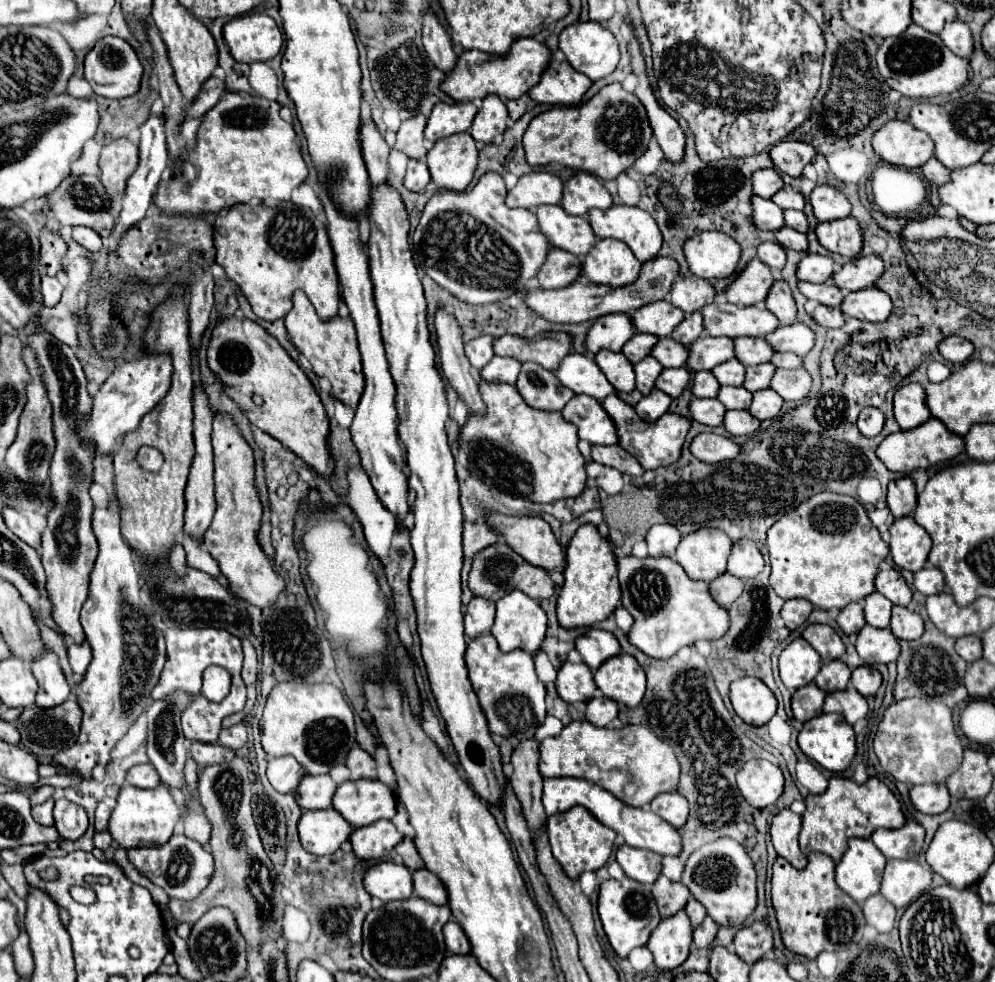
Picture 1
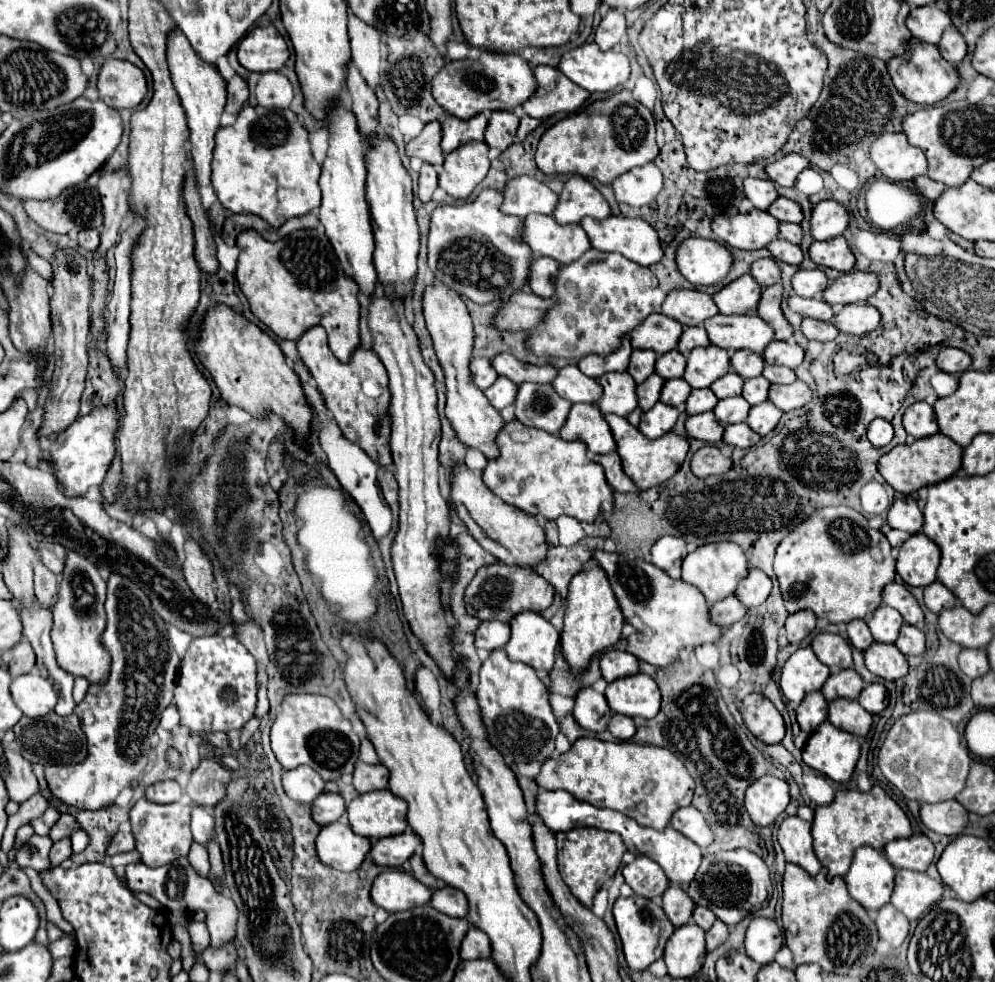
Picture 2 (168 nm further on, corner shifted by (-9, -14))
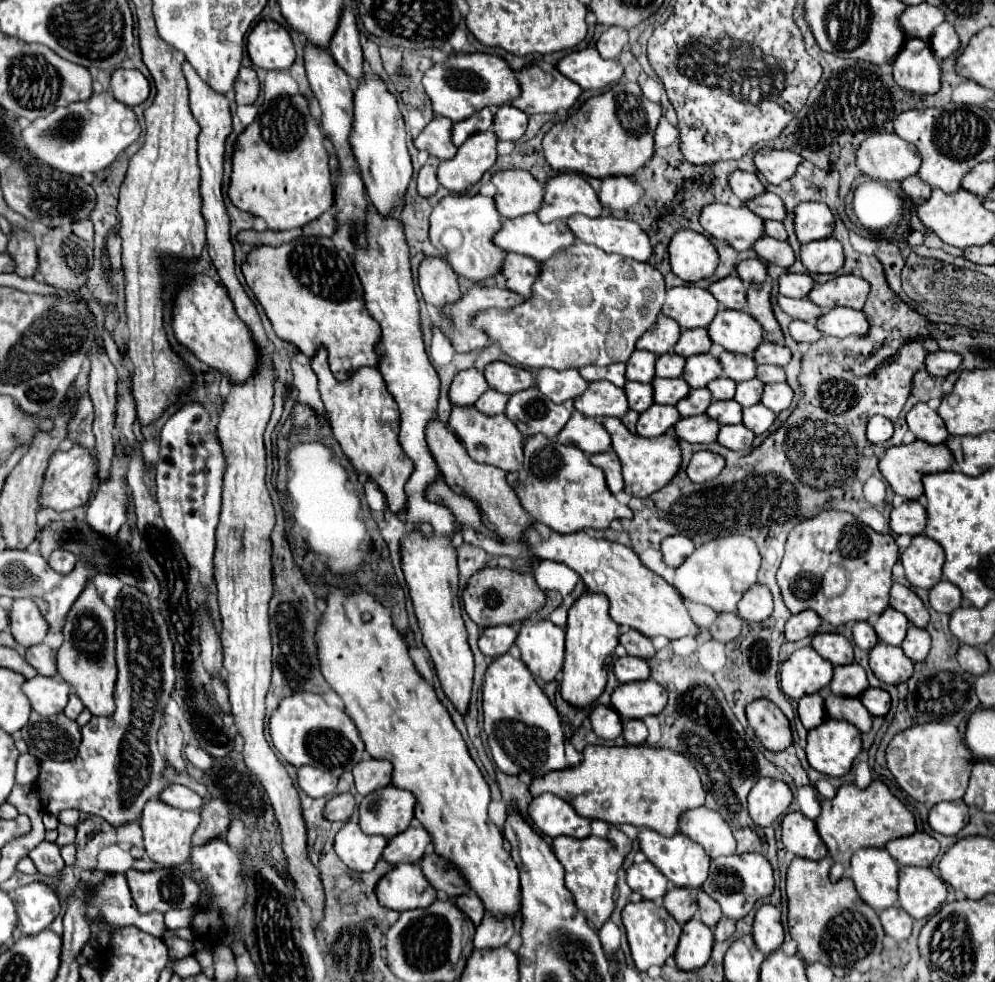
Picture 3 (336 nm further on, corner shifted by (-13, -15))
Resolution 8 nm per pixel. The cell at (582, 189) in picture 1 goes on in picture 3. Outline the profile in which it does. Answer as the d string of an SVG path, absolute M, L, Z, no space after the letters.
M567 171L567 173L561 173L557 177L553 177L547 185L545 185L545 203L541 207L541 211L537 213L541 221L545 223L551 223L551 221L567 221L571 215L587 215L587 217L599 217L603 211L601 203L599 203L599 197L597 193L593 191L593 187L579 175L579 173L573 173L573 171Z

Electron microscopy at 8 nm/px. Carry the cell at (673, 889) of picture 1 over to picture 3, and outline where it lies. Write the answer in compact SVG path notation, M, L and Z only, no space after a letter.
M671 887L665 893L663 907L681 925L687 923L691 917L695 917L695 913L697 913L697 903L691 899L691 891L689 889L681 889L681 887Z

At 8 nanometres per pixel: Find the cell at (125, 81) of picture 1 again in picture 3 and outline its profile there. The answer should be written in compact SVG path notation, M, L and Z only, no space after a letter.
M115 69L111 75L111 93L117 101L133 107L149 97L149 81L139 71Z

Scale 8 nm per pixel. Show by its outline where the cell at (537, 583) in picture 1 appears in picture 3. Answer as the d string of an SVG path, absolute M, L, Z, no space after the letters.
M485 567L473 575L463 591L463 603L467 615L481 627L493 627L493 625L513 625L517 621L529 619L533 613L537 613L545 605L547 597L539 589L533 575L515 571L515 569L503 569L503 567Z

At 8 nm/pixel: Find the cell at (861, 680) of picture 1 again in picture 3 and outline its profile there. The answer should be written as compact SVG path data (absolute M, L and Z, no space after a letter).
M869 687L869 689L861 695L861 701L863 701L863 705L869 709L871 715L883 717L883 715L887 715L887 711L889 711L891 697L889 697L889 693L883 691L883 689L871 689L871 687Z

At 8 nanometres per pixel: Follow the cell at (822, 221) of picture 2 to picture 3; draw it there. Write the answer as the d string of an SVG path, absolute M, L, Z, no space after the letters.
M799 203L795 207L795 233L801 243L827 239L833 229L835 217L825 203Z

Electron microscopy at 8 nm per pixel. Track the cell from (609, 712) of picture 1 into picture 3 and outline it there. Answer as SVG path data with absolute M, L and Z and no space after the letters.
M629 719L623 723L623 739L629 745L641 745L647 739L647 727L641 719Z

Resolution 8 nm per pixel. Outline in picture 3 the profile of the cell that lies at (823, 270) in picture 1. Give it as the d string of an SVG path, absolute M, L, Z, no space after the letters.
M785 273L779 279L779 291L785 297L807 297L813 287L815 287L815 281L811 279L811 275Z

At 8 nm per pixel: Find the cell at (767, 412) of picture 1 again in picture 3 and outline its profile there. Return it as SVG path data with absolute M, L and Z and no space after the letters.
M763 403L743 409L743 425L749 427L755 435L763 435L773 425L775 417L777 415L773 411L769 411Z

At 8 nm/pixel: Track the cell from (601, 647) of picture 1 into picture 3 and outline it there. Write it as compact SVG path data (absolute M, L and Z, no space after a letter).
M625 655L625 657L621 657L621 659L615 661L613 673L615 673L615 677L617 677L619 683L641 681L641 679L647 679L649 677L649 665L641 657Z

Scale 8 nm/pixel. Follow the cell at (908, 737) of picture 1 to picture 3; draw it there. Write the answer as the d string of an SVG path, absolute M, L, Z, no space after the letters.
M923 723L899 731L891 739L885 759L901 789L927 807L941 801L961 799L973 767L973 753L965 747L957 727L949 723Z

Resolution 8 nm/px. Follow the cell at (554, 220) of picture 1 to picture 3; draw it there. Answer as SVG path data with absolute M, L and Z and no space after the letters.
M537 213L521 215L517 219L503 219L501 231L493 237L505 251L529 255L537 261L551 259L557 251L563 251L577 243L577 237L565 221L541 223Z

